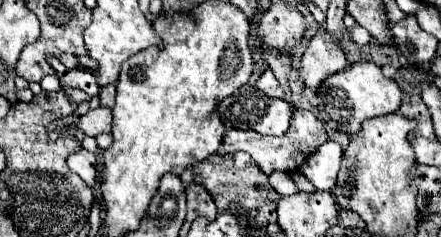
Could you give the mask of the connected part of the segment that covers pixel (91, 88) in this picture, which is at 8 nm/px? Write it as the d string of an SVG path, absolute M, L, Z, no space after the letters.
M49 58L49 64L57 70L57 78L61 80L63 86L81 88L81 90L85 90L91 98L99 96L101 86L97 84L97 78L99 78L97 70L67 70L67 72L63 72L65 66L63 66L59 60L55 60L55 58Z

